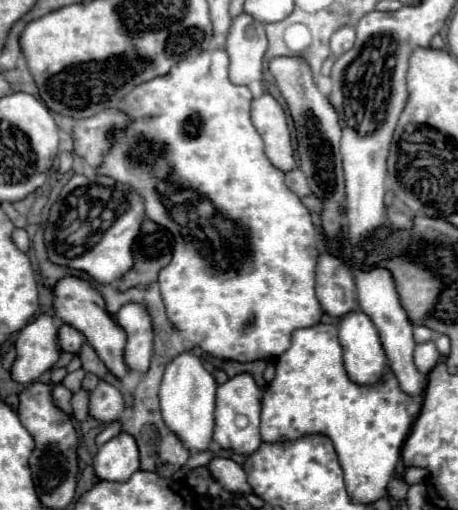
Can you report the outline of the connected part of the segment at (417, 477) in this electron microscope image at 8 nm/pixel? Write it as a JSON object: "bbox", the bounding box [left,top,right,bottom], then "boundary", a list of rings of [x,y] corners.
{"bbox":[403,467,428,485],"boundary":[[[409,467],[405,470],[403,479],[408,485],[423,483],[427,480],[428,471],[424,468]]]}

